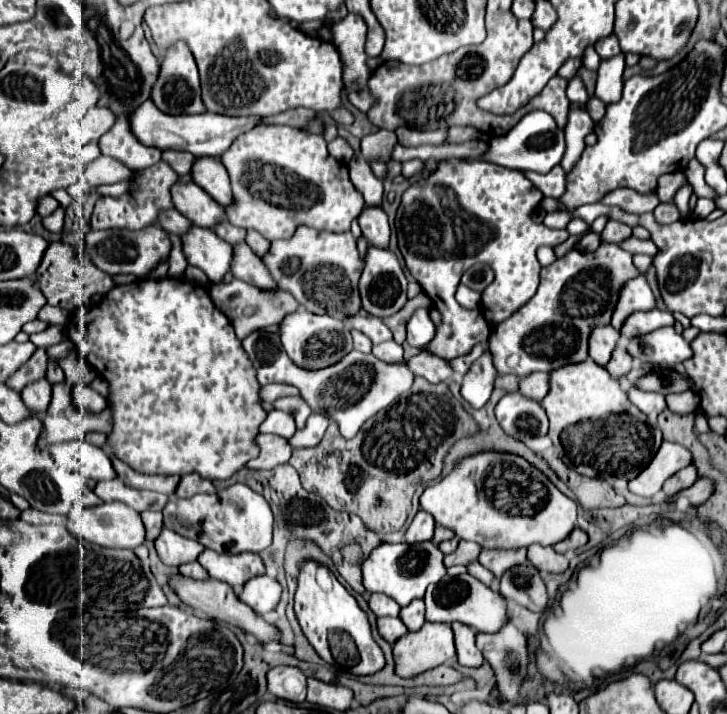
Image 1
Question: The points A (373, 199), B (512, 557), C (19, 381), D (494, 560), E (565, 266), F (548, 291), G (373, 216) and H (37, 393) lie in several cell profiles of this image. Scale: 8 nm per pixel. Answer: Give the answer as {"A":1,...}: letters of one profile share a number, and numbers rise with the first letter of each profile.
{"A":1,"B":2,"C":3,"D":2,"E":4,"F":4,"G":5,"H":6}

